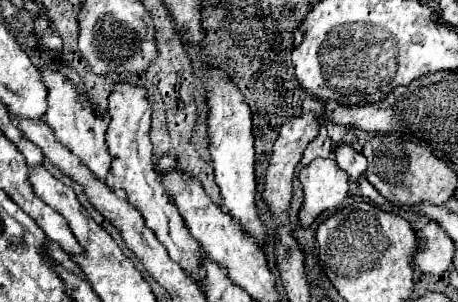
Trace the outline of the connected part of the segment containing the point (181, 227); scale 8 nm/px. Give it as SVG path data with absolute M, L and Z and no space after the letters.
M126 81L114 83L112 93L108 97L108 113L110 113L110 125L108 125L108 131L106 131L106 143L108 143L110 155L112 155L112 165L110 165L112 187L114 189L124 187L124 191L128 195L128 201L134 207L138 207L138 211L146 219L146 225L156 233L158 241L166 247L170 257L184 271L188 271L194 277L200 277L204 273L200 243L186 229L184 219L180 217L178 209L172 205L170 197L166 195L158 173L154 173L152 143L150 143L150 137L148 137L148 131L150 131L150 103L146 99L146 89L138 87L134 83L126 83Z

